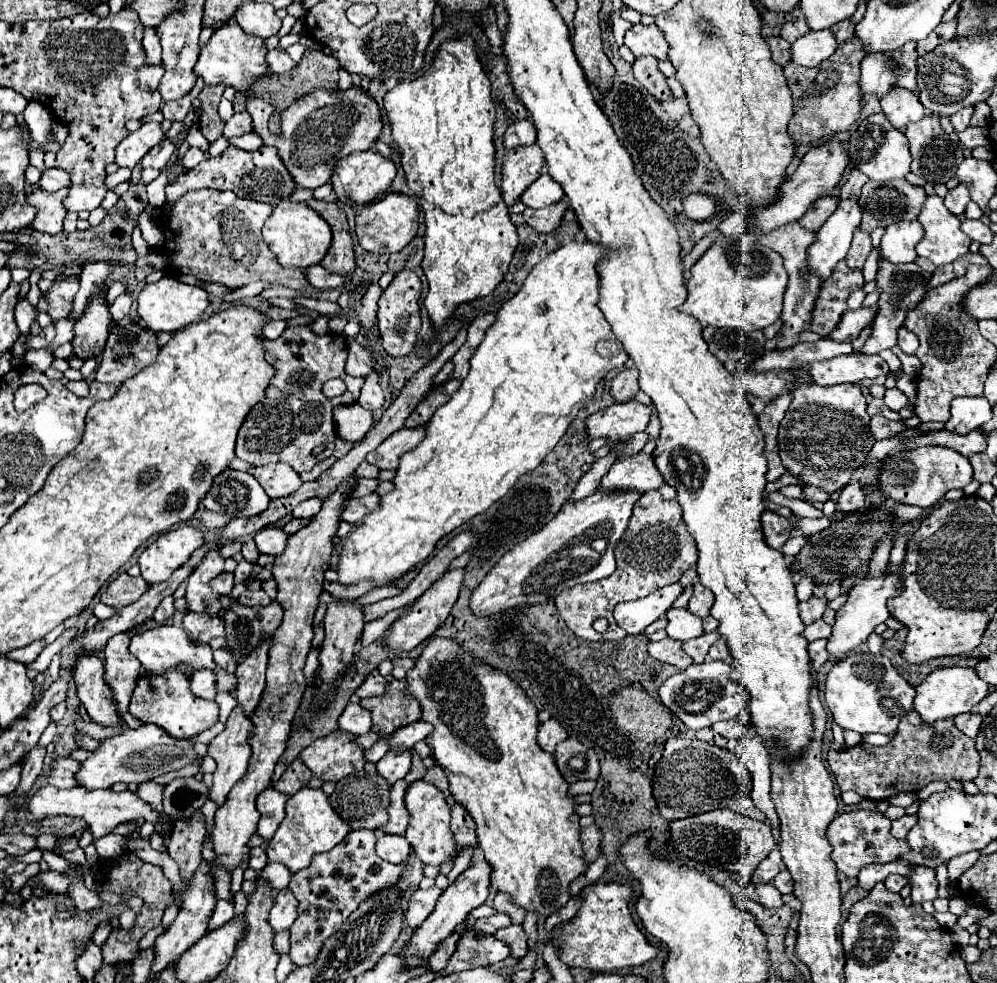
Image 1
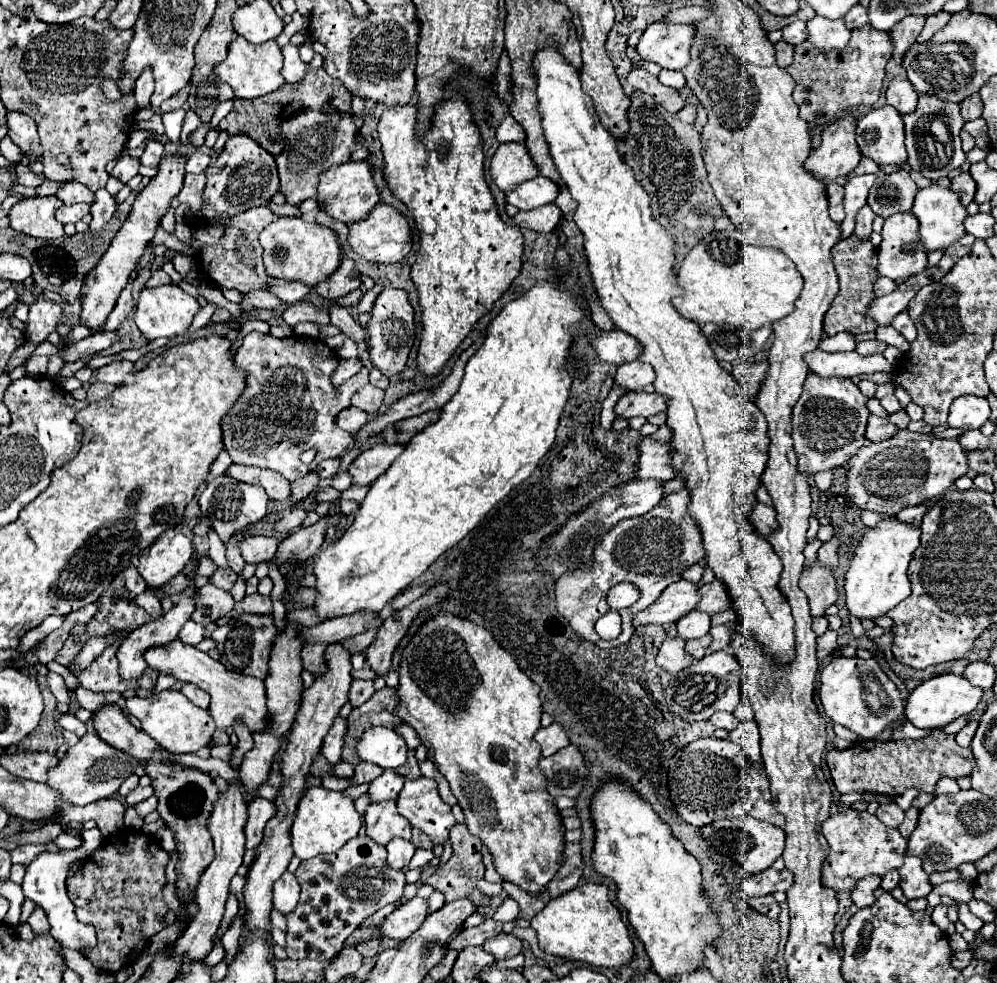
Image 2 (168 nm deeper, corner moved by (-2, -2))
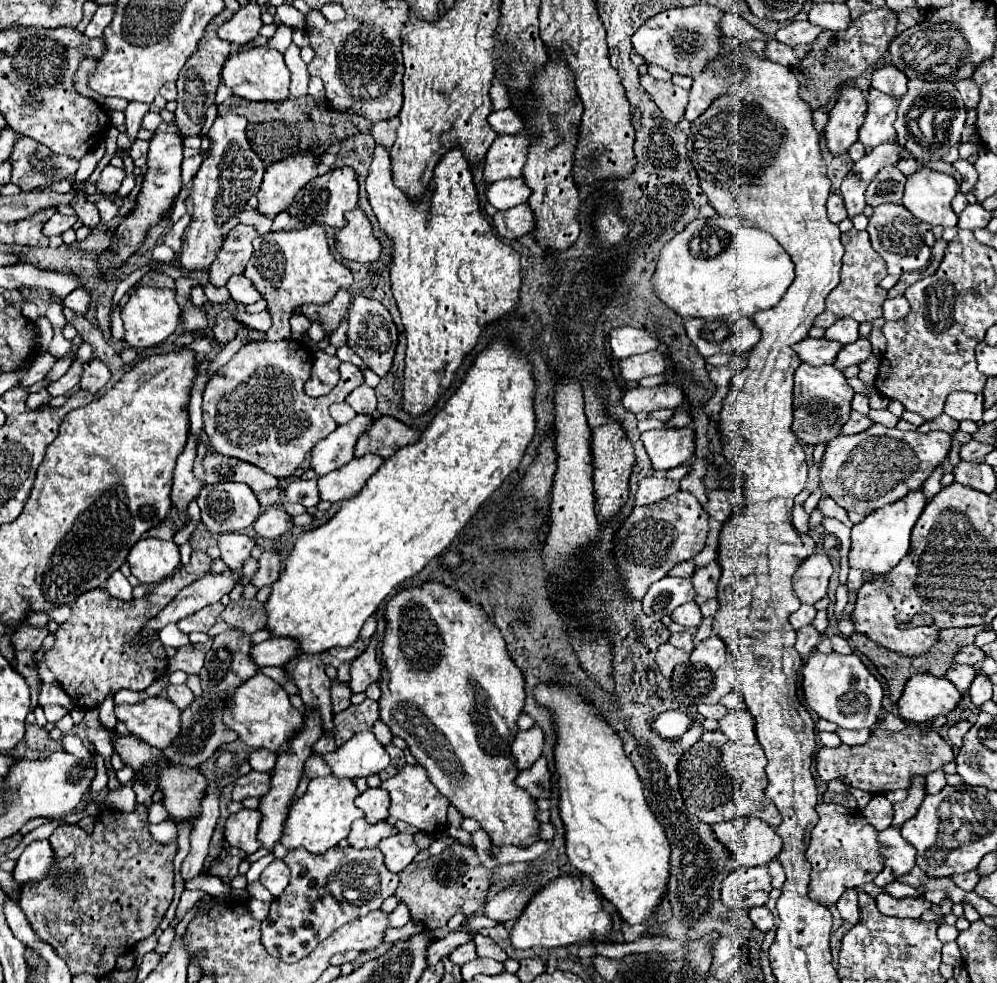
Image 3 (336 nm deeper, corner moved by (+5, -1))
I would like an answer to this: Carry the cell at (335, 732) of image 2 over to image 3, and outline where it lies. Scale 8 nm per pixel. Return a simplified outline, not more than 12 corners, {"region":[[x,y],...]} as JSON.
{"region":[[313,753],[305,763],[305,777],[325,777],[329,765],[321,753]]}

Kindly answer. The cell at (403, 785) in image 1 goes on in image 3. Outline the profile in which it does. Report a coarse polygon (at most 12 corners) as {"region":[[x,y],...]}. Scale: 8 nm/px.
{"region":[[357,819],[347,839],[351,847],[377,847],[399,833],[387,819],[369,823]]}

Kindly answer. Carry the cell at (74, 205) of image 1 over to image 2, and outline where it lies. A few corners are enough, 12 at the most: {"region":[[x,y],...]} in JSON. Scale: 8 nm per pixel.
{"region":[[84,204],[62,206],[56,210],[60,224],[76,224],[86,214],[90,206]]}

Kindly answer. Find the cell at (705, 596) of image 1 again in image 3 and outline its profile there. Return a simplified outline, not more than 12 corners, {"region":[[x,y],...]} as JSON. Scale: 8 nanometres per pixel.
{"region":[[711,561],[691,581],[697,605],[717,599],[721,567]]}

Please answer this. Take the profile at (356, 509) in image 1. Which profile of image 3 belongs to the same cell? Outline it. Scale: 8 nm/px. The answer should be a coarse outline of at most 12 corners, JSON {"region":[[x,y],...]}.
{"region":[[265,549],[253,579],[257,589],[281,575],[281,551]]}

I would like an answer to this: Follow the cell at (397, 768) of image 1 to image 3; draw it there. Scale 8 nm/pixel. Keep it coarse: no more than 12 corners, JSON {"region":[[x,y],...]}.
{"region":[[367,789],[355,799],[367,821],[387,817],[389,793]]}

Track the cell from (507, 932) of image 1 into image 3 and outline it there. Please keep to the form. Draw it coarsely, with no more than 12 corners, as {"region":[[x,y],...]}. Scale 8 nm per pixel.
{"region":[[477,933],[473,941],[479,957],[507,959],[493,939]]}

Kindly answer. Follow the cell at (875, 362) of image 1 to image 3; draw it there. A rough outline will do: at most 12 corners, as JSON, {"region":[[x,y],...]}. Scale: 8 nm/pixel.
{"region":[[803,339],[793,351],[807,365],[833,365],[841,343]]}

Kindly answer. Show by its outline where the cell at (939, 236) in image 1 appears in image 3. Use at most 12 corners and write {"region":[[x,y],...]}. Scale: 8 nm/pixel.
{"region":[[919,167],[903,205],[931,227],[955,227],[951,175]]}

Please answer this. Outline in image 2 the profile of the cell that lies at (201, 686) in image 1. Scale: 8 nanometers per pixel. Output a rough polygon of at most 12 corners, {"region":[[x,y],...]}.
{"region":[[192,684],[180,690],[194,706],[208,708],[210,698]]}

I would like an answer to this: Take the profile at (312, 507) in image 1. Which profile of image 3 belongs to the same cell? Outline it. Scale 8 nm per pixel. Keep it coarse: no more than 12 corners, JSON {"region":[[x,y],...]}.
{"region":[[271,507],[253,523],[257,535],[277,539],[293,529],[293,517]]}

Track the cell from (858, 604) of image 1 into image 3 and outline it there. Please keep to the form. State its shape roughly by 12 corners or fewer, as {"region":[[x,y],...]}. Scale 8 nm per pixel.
{"region":[[919,489],[853,525],[849,567],[885,577],[909,553]]}

